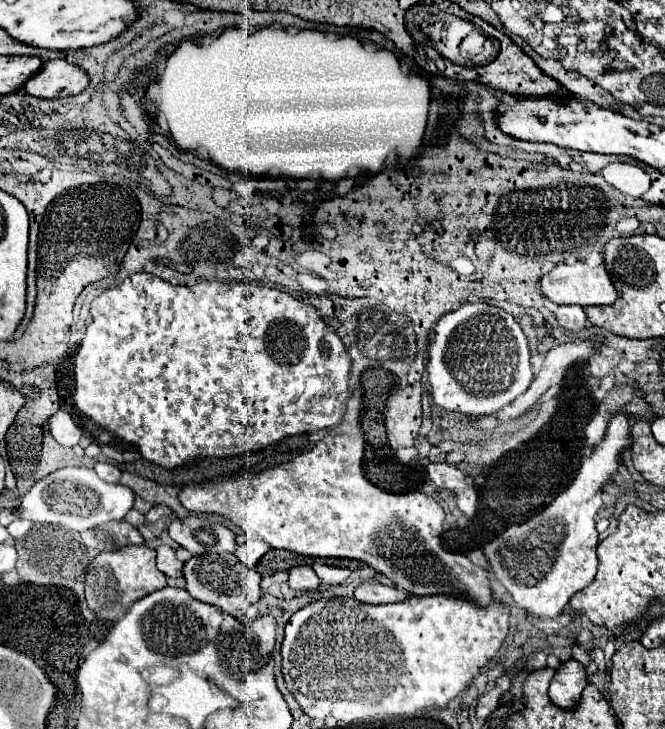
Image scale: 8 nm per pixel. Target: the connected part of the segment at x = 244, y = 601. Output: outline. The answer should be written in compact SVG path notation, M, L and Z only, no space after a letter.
M208 552L206 556L194 556L184 566L186 590L192 598L212 604L234 618L242 618L242 610L256 604L260 600L260 574L252 568L238 564L234 554L214 554Z

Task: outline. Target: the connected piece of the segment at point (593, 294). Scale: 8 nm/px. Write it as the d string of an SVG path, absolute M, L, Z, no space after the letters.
M576 262L576 264L558 264L554 266L548 274L540 278L540 290L542 294L556 302L556 304L578 304L578 306L606 306L616 300L616 290L610 280L610 276L604 272L602 266L588 266L586 262Z

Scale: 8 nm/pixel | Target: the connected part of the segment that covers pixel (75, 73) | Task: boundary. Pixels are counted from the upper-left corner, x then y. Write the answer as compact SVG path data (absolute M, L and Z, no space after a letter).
M48 60L42 68L32 74L22 90L34 98L64 98L72 94L80 94L88 86L88 76L80 72L78 66L66 60Z

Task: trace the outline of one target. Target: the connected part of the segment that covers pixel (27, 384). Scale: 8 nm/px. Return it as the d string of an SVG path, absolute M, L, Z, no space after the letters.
M40 366L34 370L24 370L24 372L14 372L8 370L10 384L16 386L24 396L26 404L16 416L16 424L10 426L10 432L6 434L6 448L8 448L8 460L12 466L12 472L16 476L16 488L20 492L30 490L34 482L38 482L42 476L48 476L50 472L64 468L64 466L80 466L80 458L72 452L72 448L60 446L50 430L48 430L48 418L58 412L60 400L58 400L58 390L56 390L56 376L52 366Z

